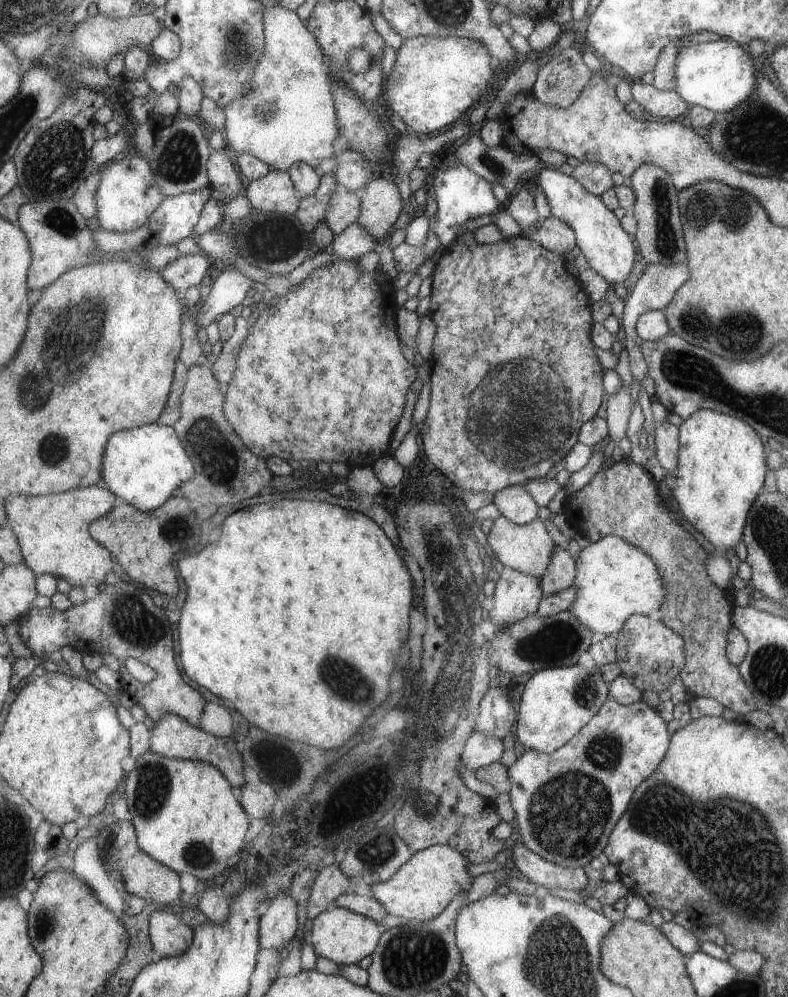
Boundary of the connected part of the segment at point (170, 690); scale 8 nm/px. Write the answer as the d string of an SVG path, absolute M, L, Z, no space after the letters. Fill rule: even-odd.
M121 581L102 586L96 598L73 605L65 612L52 606L32 608L26 617L21 618L20 633L36 656L43 657L44 652L55 652L67 644L80 652L112 653L120 662L121 689L143 708L153 722L169 713L181 717L194 727L198 726L205 701L197 690L181 678L173 654L171 626L163 616L163 610L153 604L143 589ZM129 658L154 670L154 677L147 684L133 681L126 667Z

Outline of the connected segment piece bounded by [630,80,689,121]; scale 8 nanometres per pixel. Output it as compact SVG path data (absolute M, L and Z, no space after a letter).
M641 80L631 81L632 100L647 110L648 114L667 121L673 121L687 110L687 104L677 91L660 91Z

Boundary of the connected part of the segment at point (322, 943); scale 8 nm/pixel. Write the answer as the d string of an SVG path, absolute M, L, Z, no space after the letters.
M331 905L313 920L309 942L317 957L327 958L336 965L352 965L353 963L359 964L364 956L376 950L377 938L380 936L376 921L351 912L349 909Z

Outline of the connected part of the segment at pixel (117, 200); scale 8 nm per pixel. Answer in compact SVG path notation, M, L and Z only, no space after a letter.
M132 151L113 160L105 168L96 197L98 202L97 219L101 229L113 232L129 232L138 229L147 222L149 215L164 200L148 162Z

